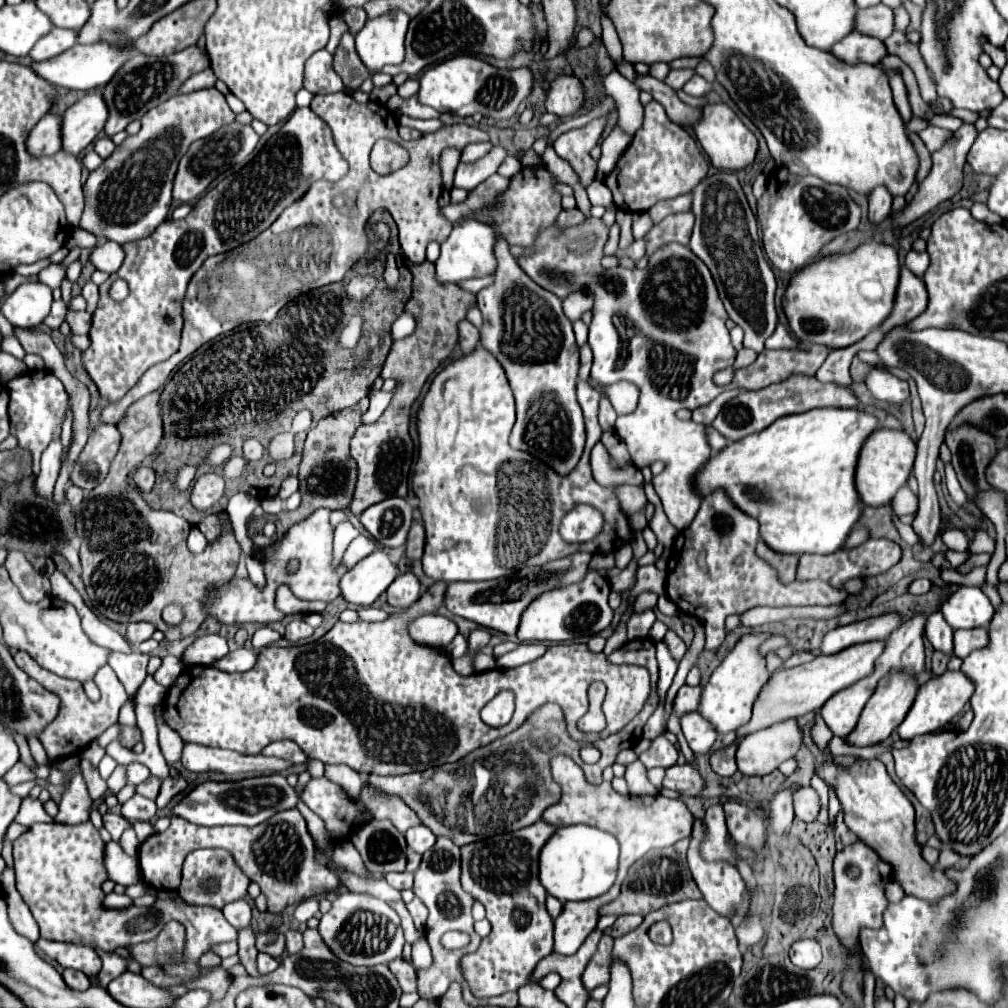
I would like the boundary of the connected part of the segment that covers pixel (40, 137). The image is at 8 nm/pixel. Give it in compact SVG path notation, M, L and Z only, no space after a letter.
M48 112L28 136L28 152L34 156L50 156L62 148L62 114Z

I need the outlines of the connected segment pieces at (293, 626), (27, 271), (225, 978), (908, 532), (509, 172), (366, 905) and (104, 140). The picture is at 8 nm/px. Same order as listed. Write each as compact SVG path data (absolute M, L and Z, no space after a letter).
M294 620L294 622L290 622L286 626L286 634L284 636L288 640L292 640L292 642L298 642L309 638L312 634L314 634L314 628L312 626L308 626L304 620Z
M38 260L34 264L26 264L26 266L18 266L14 272L22 274L22 276L36 276L42 268L48 268L52 262L50 260Z
M92 822L84 824L32 824L16 842L14 842L14 870L16 870L16 888L24 902L28 904L32 916L36 918L40 926L42 938L58 940L58 942L74 942L74 944L86 944L86 946L98 946L106 952L112 952L118 946L132 946L140 942L150 942L158 938L160 930L166 922L176 920L186 928L186 948L184 958L180 962L170 962L166 968L168 976L176 978L190 978L192 982L186 982L184 986L188 990L206 990L210 992L212 1000L222 1000L228 992L233 976L224 968L214 968L208 974L202 974L202 968L198 966L198 958L208 950L208 944L222 942L222 940L234 940L236 928L230 926L222 914L222 910L214 906L192 906L184 904L180 898L158 898L154 906L150 908L120 908L120 910L106 910L102 906L105 894L102 884L107 880L107 872L104 864L104 842L98 834L98 830L92 826Z
M896 518L896 526L898 526L898 530L900 530L902 538L904 538L908 544L912 544L912 546L918 546L918 544L920 544L920 538L916 536L916 533L912 528L910 528L910 526L906 526L906 524L898 522L898 518Z
M508 156L508 158L502 162L502 168L498 170L498 174L506 176L506 178L512 178L512 176L514 176L514 174L518 174L520 170L522 170L520 160L518 160L518 158L514 158L514 156Z
M342 892L332 902L332 908L320 918L318 932L326 946L332 950L332 954L352 966L388 964L390 960L402 956L404 934L398 914L386 902L368 894Z
M105 136L95 142L94 150L102 159L106 159L113 153L115 147L112 140Z

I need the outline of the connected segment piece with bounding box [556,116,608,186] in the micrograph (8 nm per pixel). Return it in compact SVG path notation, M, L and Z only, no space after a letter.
M608 116L594 118L590 124L578 130L568 130L558 136L556 152L560 158L566 158L576 174L580 176L582 184L588 186L596 174L596 160L590 158L590 150L598 144L604 128L608 124Z

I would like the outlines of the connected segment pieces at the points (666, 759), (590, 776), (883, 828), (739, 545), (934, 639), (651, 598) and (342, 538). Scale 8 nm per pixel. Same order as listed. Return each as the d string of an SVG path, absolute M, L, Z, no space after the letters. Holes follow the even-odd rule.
M664 732L652 740L650 748L646 752L640 754L640 762L646 766L646 768L654 768L654 766L662 766L662 768L668 768L668 766L674 766L678 760L678 750L674 744L670 744L664 736Z
M646 638L646 642L644 640L626 642L624 648L618 648L608 656L608 662L610 664L638 664L638 666L648 668L650 678L652 678L652 694L650 694L644 710L626 728L622 728L618 734L612 734L604 740L594 742L594 746L602 752L602 758L598 764L590 766L580 760L578 752L584 746L584 742L576 742L570 738L560 706L544 704L518 730L514 730L512 734L508 734L504 738L498 738L496 742L492 742L488 746L474 750L472 754L458 760L456 764L444 764L442 768L434 768L434 774L430 774L430 770L412 772L412 774L404 774L404 776L370 774L366 778L368 786L372 786L374 792L382 792L388 796L400 796L420 816L424 826L428 826L436 836L450 838L458 846L470 844L472 836L480 836L482 830L500 834L500 832L520 830L520 828L526 828L526 826L538 822L542 818L542 812L560 800L560 786L554 784L554 780L550 776L550 764L548 764L554 754L570 756L584 770L586 780L590 780L590 784L602 784L602 770L606 766L614 764L616 754L624 746L634 746L636 742L640 742L644 724L660 706L656 648L650 638ZM476 762L480 762L490 772L488 784L480 784L476 780L476 772L474 772ZM474 788L476 788L476 804L474 804ZM506 788L512 788L514 794L506 796L504 794Z
M832 760L822 762L816 768L816 774L834 788L846 826L870 848L874 848L886 862L892 864L896 872L896 882L904 888L906 894L914 894L918 898L926 900L938 900L944 894L954 892L954 884L946 878L944 872L934 870L930 864L926 864L920 856L920 846L914 840L914 806L904 796L904 792L894 784L894 780L886 773L886 768L874 762L854 764L850 770L840 770Z
M722 488L708 494L692 524L678 534L668 558L666 594L680 612L702 620L708 650L724 642L724 620L728 614L746 612L756 606L834 606L842 604L848 596L848 592L830 588L822 580L780 584L776 570L756 556L760 524L734 506Z
M936 610L928 616L926 622L926 638L930 640L930 644L940 650L940 652L952 652L952 626L944 620L942 612Z
M644 592L636 598L634 602L634 612L644 612L644 610L652 610L656 606L656 600L658 596L654 592Z
M342 522L336 526L336 532L334 532L334 564L338 565L338 562L342 560L343 554L346 550L346 546L358 536L360 532L350 524L350 522Z

